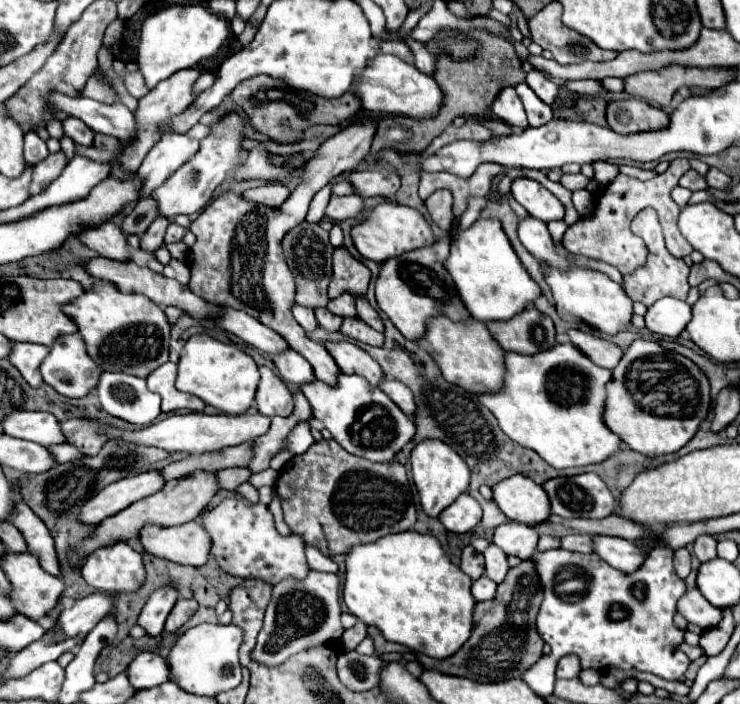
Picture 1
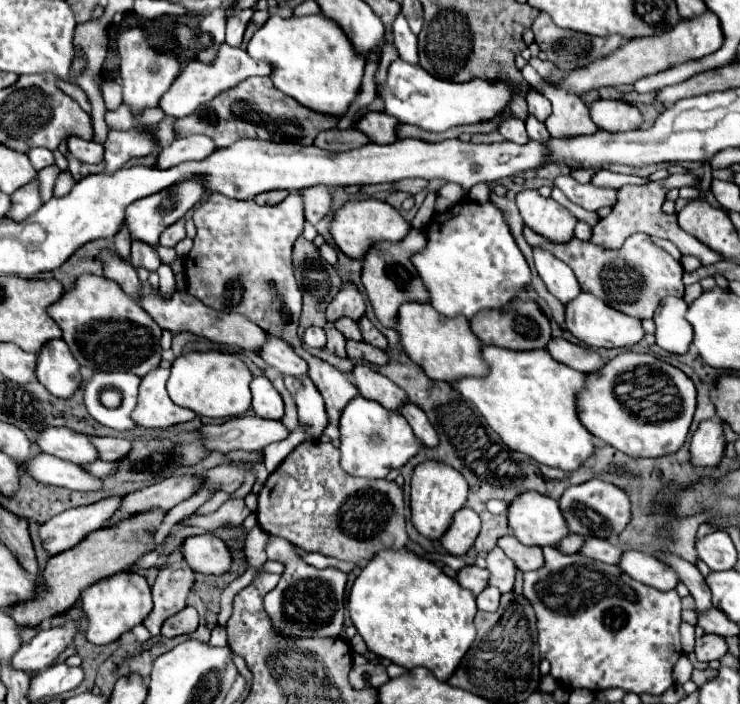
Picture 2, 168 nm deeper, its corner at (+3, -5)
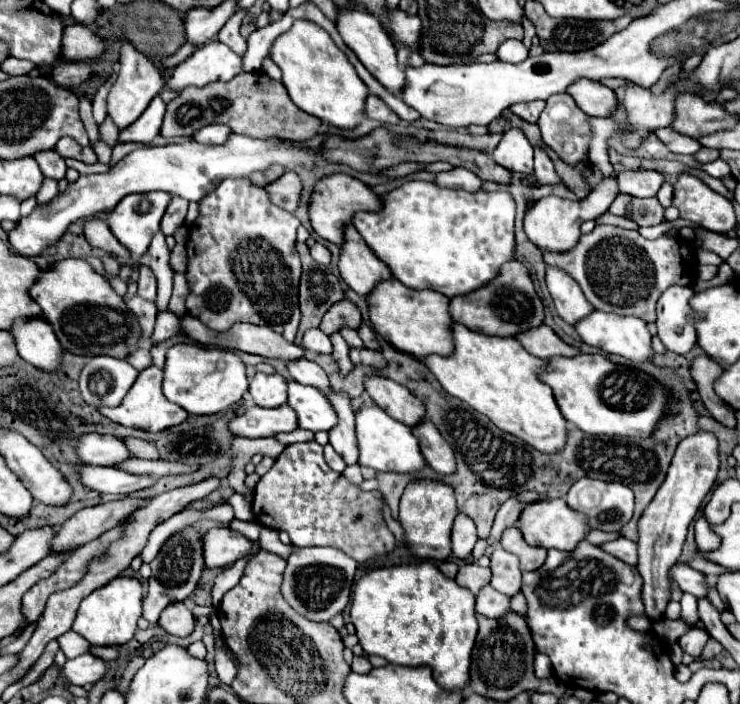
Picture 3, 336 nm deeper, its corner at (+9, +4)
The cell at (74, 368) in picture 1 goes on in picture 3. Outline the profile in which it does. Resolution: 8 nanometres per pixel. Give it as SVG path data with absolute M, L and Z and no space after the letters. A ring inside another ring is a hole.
M16 318L10 334L14 336L18 354L26 362L48 372L60 368L62 348L52 326L44 318Z

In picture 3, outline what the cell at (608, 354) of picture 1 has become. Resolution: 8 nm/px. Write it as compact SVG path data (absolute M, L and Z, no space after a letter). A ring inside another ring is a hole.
M546 324L536 326L532 330L526 330L522 334L516 334L516 340L536 358L550 358L550 356L576 356L578 350L562 342L552 328Z

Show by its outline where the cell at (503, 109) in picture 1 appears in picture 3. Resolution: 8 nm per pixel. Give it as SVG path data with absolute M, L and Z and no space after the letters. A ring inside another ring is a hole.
M520 130L504 132L504 138L494 150L492 158L496 164L508 168L510 172L528 174L528 176L534 172L534 164L532 164L534 150L530 142L524 138L524 134L520 134Z

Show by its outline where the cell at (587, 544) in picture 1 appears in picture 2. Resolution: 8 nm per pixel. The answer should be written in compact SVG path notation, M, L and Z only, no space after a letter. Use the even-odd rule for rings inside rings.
M590 537L590 539L584 541L584 545L582 545L582 549L578 553L584 555L584 557L602 561L602 563L618 563L622 551L618 547L614 547L614 545L610 545L608 541L604 541L604 539Z

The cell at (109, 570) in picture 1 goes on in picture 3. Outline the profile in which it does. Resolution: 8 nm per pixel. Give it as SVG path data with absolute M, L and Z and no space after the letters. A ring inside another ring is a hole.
M114 578L108 586L86 596L76 612L72 630L82 634L92 646L120 646L134 638L136 622L142 616L142 584L136 578Z

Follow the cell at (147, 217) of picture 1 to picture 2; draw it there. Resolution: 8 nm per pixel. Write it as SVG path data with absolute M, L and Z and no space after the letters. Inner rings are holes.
M122 227L122 229L116 233L114 249L116 249L118 255L122 255L124 259L130 257L130 243L132 243L132 239L130 239L130 231L128 231L128 227Z

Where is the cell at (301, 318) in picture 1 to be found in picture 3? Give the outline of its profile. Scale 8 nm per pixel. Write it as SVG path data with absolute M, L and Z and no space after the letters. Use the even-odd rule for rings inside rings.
M308 330L308 334L304 334L304 348L312 350L316 354L332 354L332 344L330 338L322 332L322 330Z

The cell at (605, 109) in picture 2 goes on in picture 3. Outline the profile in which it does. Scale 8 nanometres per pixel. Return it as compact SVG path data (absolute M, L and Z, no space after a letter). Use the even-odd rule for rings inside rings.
M580 78L580 82L574 82L572 86L568 86L566 92L574 98L576 106L588 116L608 118L616 112L618 100L614 92L600 82Z

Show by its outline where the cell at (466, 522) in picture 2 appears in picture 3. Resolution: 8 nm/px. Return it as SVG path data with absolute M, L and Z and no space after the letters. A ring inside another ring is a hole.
M458 514L454 520L454 528L452 528L452 554L458 560L470 558L476 540L478 540L476 524L468 516Z

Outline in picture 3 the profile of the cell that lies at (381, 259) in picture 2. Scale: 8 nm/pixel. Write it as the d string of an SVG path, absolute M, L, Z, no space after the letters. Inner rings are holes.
M350 224L344 228L344 242L340 246L340 276L360 296L368 296L380 280L392 278L388 266L384 266L366 242L362 242L358 230Z

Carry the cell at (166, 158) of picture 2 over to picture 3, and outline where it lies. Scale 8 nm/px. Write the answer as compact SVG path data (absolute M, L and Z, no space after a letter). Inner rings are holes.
M212 124L212 126L204 126L200 132L194 134L196 142L202 144L224 144L232 134L232 128L226 124Z

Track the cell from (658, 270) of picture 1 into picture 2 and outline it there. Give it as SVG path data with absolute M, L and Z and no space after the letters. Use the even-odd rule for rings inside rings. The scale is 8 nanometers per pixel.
M526 225L522 227L522 233L530 245L546 247L554 255L558 255L558 259L562 259L574 271L582 291L594 293L596 297L610 303L618 311L624 311L630 317L650 319L664 297L668 295L684 297L682 265L672 255L668 255L662 247L658 247L646 233L630 235L618 251L606 251L604 247L598 247L588 241L580 241L576 237L572 237L568 243L554 243L530 231Z

